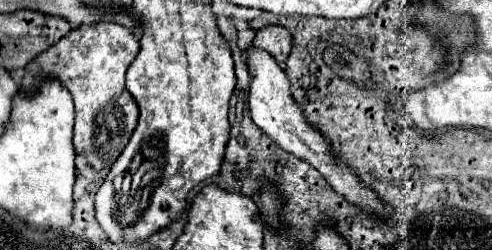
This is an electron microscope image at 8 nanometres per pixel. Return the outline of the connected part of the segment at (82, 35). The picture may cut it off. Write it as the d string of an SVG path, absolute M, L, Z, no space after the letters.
M78 26L60 38L60 42L56 42L52 48L36 56L24 68L24 76L20 80L20 88L24 88L28 94L34 94L48 78L60 80L60 84L72 94L76 104L74 148L98 172L106 162L118 160L138 122L138 106L126 90L126 70L136 58L138 48L140 44L136 36L126 26Z

